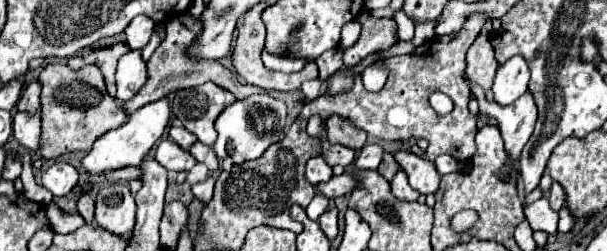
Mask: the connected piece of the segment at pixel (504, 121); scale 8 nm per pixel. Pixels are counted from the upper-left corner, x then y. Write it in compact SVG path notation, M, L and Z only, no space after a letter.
M469 84L469 88L479 102L479 112L497 120L497 126L505 140L507 152L511 154L513 160L519 160L519 154L521 154L523 146L527 144L529 136L533 134L533 126L537 120L537 106L535 106L533 94L527 90L513 104L499 106L497 102L489 102L485 98L483 90L479 90L479 86Z

